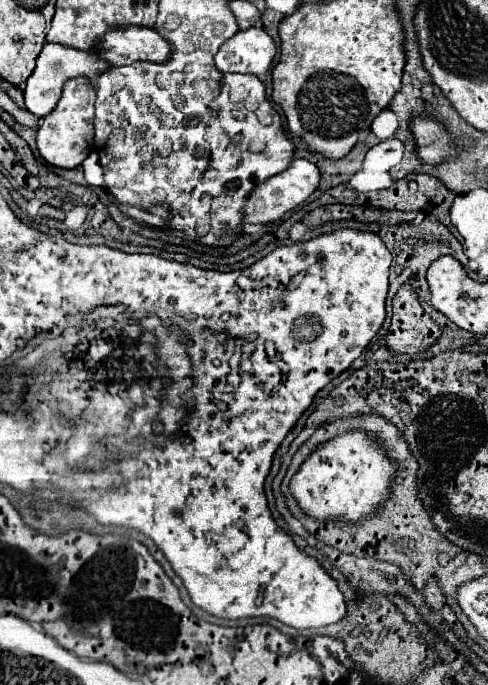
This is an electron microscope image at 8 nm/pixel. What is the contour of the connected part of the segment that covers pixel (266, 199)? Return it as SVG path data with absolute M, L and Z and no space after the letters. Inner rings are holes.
M294 160L286 172L272 176L270 180L266 180L266 184L260 184L254 190L254 194L248 198L248 204L246 204L248 224L274 222L278 218L282 218L286 212L300 206L318 188L318 184L320 184L320 170L308 160Z

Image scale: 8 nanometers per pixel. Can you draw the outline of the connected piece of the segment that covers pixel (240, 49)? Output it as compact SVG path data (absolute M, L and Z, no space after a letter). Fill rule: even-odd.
M250 28L246 32L238 32L234 38L226 40L218 54L214 56L214 64L222 74L254 74L262 78L276 56L276 44L262 28Z

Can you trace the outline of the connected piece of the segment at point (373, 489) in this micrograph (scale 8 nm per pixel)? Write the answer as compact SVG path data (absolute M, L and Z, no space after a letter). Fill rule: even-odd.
M346 432L322 444L300 466L290 482L290 490L302 510L318 520L358 522L384 504L390 494L396 464L388 458L382 444L366 432Z

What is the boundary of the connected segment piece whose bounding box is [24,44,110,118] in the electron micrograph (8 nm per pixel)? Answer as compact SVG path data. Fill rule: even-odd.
M46 44L44 50L40 52L40 56L36 60L36 68L34 68L34 72L28 78L26 88L24 88L26 108L34 116L42 118L42 116L46 116L48 112L52 112L56 108L56 104L62 96L62 86L64 86L66 80L76 78L76 76L88 76L90 80L98 82L98 76L102 72L106 72L106 68L110 68L110 64L106 64L98 56L92 56L92 52L78 52L74 48L66 48L66 46L60 46L60 44Z

